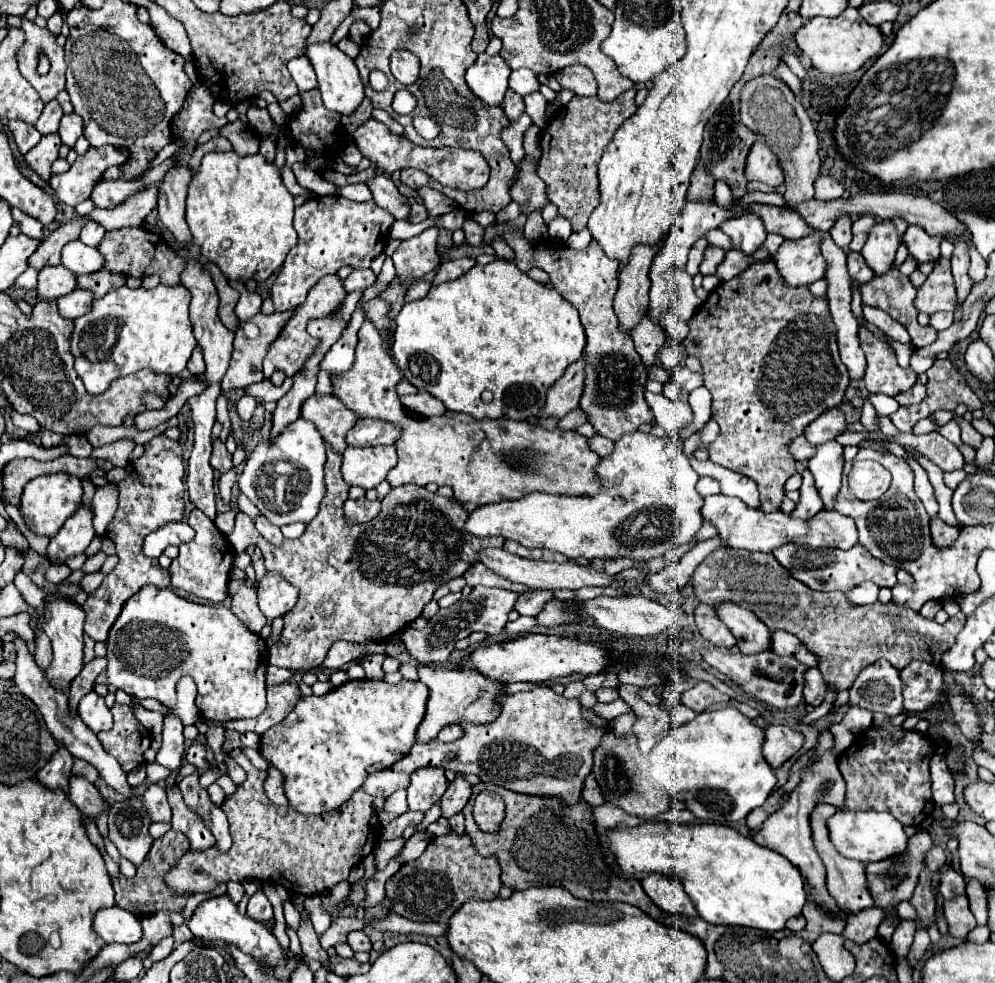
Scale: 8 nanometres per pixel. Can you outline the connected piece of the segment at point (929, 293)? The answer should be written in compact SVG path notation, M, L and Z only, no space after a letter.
M940 256L934 262L934 270L926 278L926 282L918 288L916 308L926 314L934 314L938 310L956 310L956 286L950 272L950 260Z

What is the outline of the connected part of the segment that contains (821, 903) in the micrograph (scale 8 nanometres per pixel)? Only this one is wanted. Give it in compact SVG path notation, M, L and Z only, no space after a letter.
M824 730L824 732L820 732L818 742L814 746L810 766L804 766L802 780L792 790L788 802L780 810L776 810L756 834L750 834L750 838L756 844L760 844L764 848L770 848L770 850L776 850L778 854L786 856L804 874L804 878L810 886L812 902L818 908L822 908L822 910L826 910L828 914L834 914L834 916L838 916L840 910L838 910L836 902L832 900L832 896L826 890L826 870L824 870L824 864L822 864L818 852L814 850L812 830L810 830L808 818L810 818L812 806L816 806L816 802L828 802L828 804L840 808L844 804L844 792L846 792L846 782L844 782L844 778L840 774L840 768L838 768L838 756L834 754L834 736L832 736L830 730Z

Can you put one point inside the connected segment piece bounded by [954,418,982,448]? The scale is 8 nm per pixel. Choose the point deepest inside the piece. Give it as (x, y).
(969, 436)

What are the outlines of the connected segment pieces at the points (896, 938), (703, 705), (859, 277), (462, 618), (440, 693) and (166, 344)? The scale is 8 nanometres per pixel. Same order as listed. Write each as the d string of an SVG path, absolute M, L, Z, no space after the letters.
M902 920L900 926L894 930L894 936L892 936L890 946L892 946L892 950L894 950L894 954L896 954L896 958L900 962L906 960L906 954L910 950L912 940L914 940L914 930L916 928L914 928L914 922L912 920Z
M698 682L696 686L688 688L682 696L682 704L686 704L688 708L692 708L698 714L704 712L708 706L718 704L718 702L730 702L730 698L726 694L722 694L720 690L716 690L708 682Z
M850 252L850 254L848 254L848 272L850 272L850 276L852 276L858 284L870 282L870 280L874 278L872 268L864 262L864 258L862 258L858 252Z
M474 586L468 596L462 596L456 604L448 608L440 608L422 630L416 628L406 628L402 632L402 642L406 646L408 656L412 656L418 664L444 664L452 650L456 648L456 640L468 638L472 632L482 630L486 634L500 634L504 630L504 624L508 622L508 612L514 610L518 594L502 588L484 588L484 586Z
M420 666L418 668L420 682L424 682L430 688L428 696L428 706L424 714L424 722L420 722L416 730L416 742L430 742L438 736L438 732L444 726L450 724L488 724L500 714L500 702L498 698L504 698L504 684L502 682L492 682L484 674L470 670L470 668L430 668L430 666Z
M158 284L152 290L128 288L108 292L104 298L94 300L92 310L74 320L72 354L76 358L76 372L90 394L102 394L112 380L124 374L152 368L162 374L178 374L186 368L196 338L188 318L190 294L184 286Z

